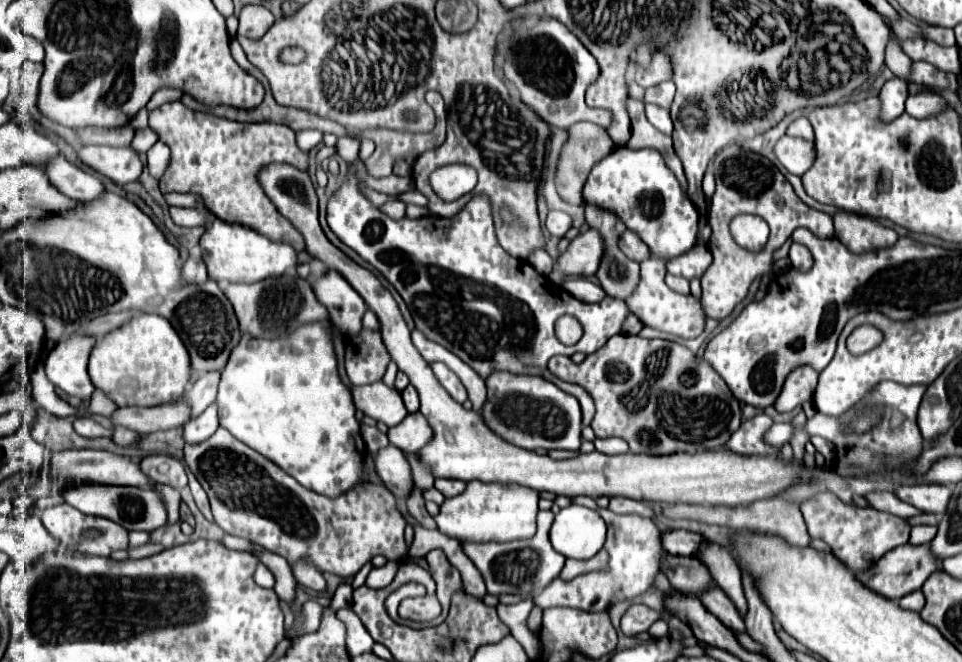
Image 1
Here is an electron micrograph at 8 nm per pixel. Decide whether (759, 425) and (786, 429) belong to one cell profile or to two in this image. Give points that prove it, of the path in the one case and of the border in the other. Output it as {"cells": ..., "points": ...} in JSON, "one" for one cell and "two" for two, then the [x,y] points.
{"cells":"two","points":[[776,420],[774,422],[774,425],[769,429],[769,432],[766,434],[765,439],[771,445],[781,446]]}

